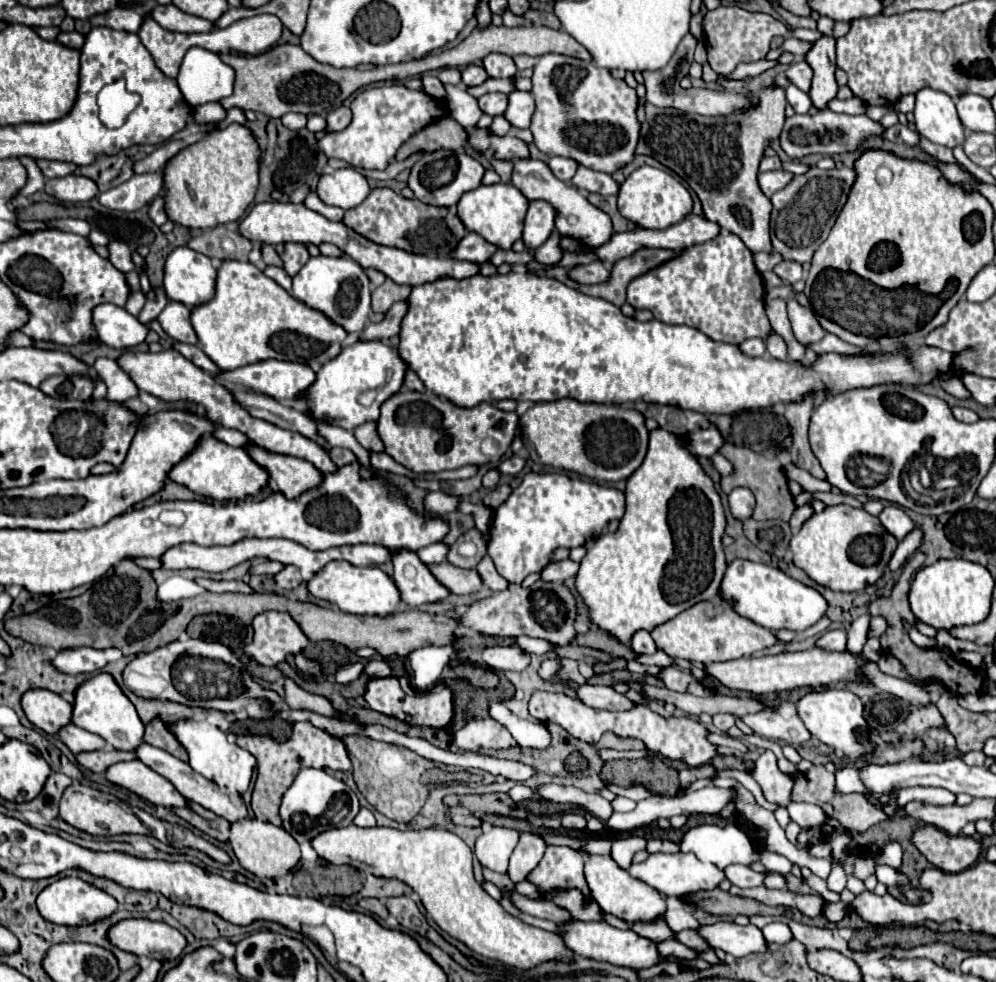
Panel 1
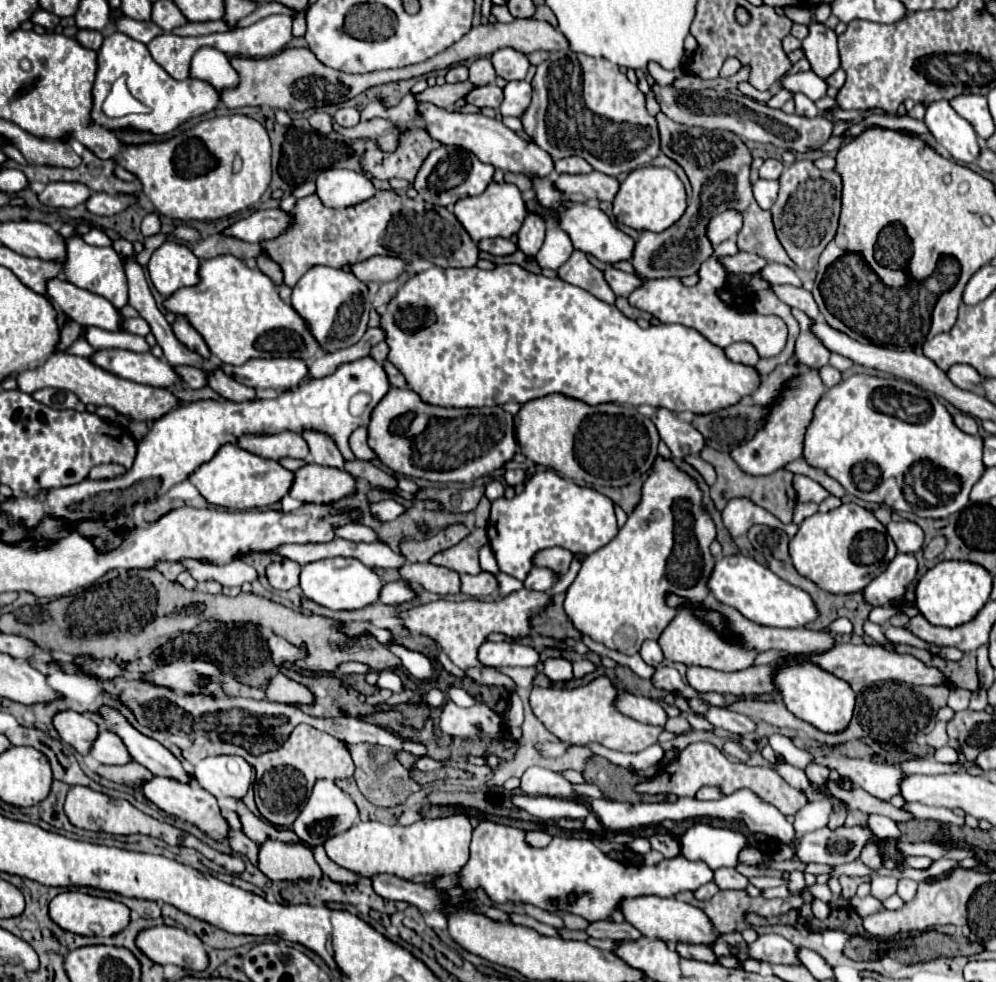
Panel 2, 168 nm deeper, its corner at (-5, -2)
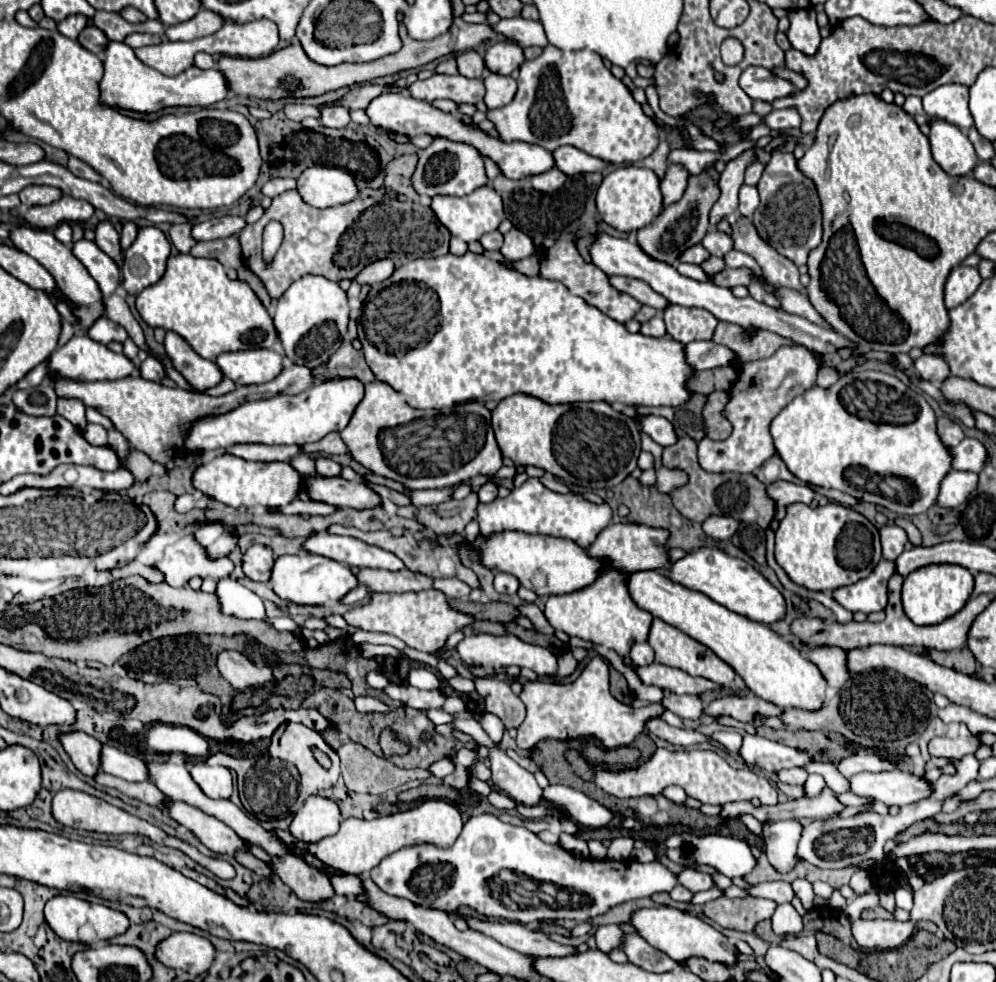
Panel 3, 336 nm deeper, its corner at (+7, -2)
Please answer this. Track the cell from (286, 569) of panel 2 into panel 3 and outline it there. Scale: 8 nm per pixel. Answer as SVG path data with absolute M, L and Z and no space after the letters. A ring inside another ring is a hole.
M254 544L242 556L242 570L250 580L268 582L274 566L274 552L268 546Z

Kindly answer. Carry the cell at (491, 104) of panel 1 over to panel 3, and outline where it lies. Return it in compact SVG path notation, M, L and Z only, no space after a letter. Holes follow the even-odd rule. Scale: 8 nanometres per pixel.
M432 74L426 80L416 80L414 84L410 84L408 94L424 102L448 98L458 104L476 104L484 98L484 84L482 80L464 78L462 74Z

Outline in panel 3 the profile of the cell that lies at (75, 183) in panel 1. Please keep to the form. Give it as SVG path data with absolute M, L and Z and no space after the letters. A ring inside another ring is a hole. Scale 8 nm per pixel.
M26 186L20 192L20 200L24 206L38 206L38 204L52 204L62 196L58 188L52 186Z

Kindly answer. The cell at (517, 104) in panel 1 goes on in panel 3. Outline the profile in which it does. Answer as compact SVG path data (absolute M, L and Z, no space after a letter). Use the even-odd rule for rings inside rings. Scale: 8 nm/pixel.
M490 74L484 78L484 86L486 86L484 102L490 110L506 106L508 102L512 102L512 98L516 94L516 80L512 76Z

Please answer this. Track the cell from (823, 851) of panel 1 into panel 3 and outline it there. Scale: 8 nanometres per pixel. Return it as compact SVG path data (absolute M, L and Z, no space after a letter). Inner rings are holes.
M972 754L964 756L956 764L956 770L958 770L956 776L942 774L936 780L936 784L932 786L932 798L924 798L924 802L914 802L914 804L902 806L896 816L880 816L880 814L870 812L870 814L852 816L852 818L838 816L838 818L828 818L828 820L816 820L816 822L804 826L802 840L798 844L798 856L818 868L846 868L846 866L860 864L864 860L884 862L886 854L882 848L888 840L894 840L898 834L908 830L914 822L920 822L920 820L926 820L926 818L932 818L934 814L938 814L942 810L942 804L952 794L956 794L968 782L978 778L978 760Z

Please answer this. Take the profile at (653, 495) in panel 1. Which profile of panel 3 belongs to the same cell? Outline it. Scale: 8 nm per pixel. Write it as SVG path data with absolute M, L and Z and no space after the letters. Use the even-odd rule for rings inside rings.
M640 524L606 526L588 548L588 554L608 560L608 566L602 570L602 574L592 586L586 586L584 590L572 594L548 598L544 616L550 622L550 626L554 630L566 632L568 636L580 636L594 644L608 646L620 656L626 656L634 642L646 642L652 616L632 602L626 588L626 576L636 570L664 570L668 566L666 540L668 532L660 528L648 528Z

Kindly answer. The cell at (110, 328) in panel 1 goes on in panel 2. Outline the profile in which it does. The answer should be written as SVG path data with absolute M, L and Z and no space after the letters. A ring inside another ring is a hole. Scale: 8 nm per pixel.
M64 280L48 282L48 296L56 302L56 306L68 314L80 326L96 326L108 332L120 332L124 316L118 308L114 308L106 298L92 294L88 290L76 288Z

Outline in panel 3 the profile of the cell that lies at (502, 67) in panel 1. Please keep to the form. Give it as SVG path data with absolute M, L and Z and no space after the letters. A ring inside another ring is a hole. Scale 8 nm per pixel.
M496 40L484 56L486 66L496 74L510 74L524 62L524 52L518 44L508 40Z

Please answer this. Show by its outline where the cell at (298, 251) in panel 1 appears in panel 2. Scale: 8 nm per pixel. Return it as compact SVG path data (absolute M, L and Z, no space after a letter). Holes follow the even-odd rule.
M388 190L376 192L370 200L348 208L342 211L328 208L316 194L300 198L292 210L292 226L282 236L264 242L266 254L280 264L288 286L294 286L316 264L342 268L376 254L396 256L404 262L428 260L440 268L472 268L478 262L478 246L454 212L446 208L436 210L422 198L412 200Z

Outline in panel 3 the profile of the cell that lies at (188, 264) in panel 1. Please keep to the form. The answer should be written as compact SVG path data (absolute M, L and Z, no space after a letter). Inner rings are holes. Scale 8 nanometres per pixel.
M156 226L138 228L138 236L124 252L122 288L126 294L140 294L146 286L158 282L166 270L170 242Z

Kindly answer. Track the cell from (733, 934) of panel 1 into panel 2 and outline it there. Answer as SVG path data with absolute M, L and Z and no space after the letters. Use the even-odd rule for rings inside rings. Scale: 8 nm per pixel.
M760 934L754 942L746 944L746 954L770 964L800 964L796 958L796 946L780 934Z

